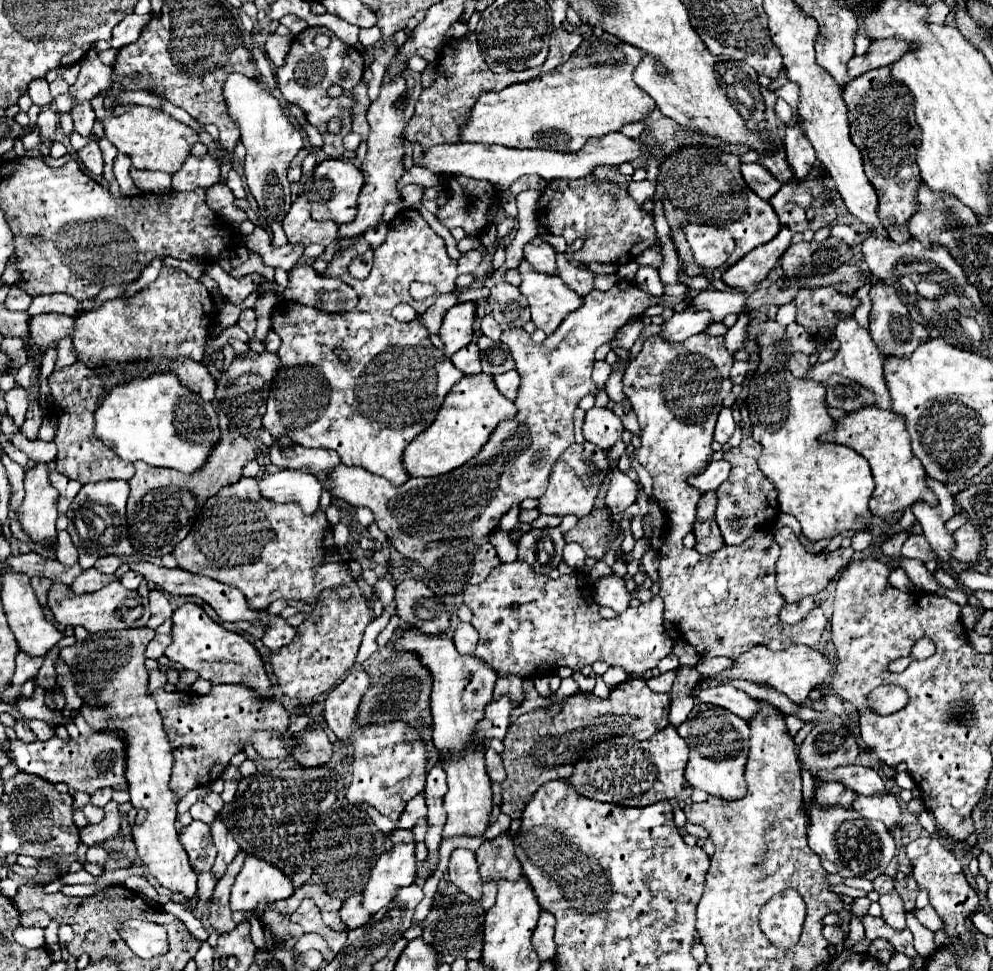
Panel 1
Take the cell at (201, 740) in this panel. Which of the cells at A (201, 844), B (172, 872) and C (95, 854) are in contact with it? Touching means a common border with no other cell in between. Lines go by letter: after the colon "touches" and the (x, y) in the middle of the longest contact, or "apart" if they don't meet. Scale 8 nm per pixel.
A: apart
B: touches (169, 745)
C: apart

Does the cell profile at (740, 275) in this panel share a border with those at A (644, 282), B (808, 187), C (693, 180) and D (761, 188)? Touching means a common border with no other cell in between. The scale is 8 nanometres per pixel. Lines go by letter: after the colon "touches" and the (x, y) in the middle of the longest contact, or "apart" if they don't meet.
A: apart
B: touches (789, 227)
C: touches (751, 250)
D: apart

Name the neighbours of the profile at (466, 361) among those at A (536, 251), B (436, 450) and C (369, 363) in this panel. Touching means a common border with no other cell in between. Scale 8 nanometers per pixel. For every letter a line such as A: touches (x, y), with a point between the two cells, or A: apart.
A: apart
B: touches (472, 374)
C: touches (456, 366)

